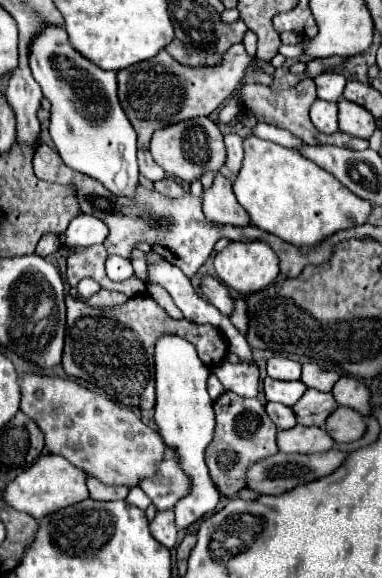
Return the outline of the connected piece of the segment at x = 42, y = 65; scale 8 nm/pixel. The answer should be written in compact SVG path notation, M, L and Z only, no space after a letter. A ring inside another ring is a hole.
M42 24L42 28L36 32L34 40L30 42L28 60L30 60L30 70L34 80L40 84L44 96L52 102L50 136L64 164L70 166L72 170L78 170L102 182L116 196L128 196L128 198L134 196L138 188L138 176L140 176L138 160L136 160L136 132L120 108L120 102L116 96L116 72L106 72L94 66L82 54L78 54L68 44L66 30L54 24ZM56 56L66 56L84 74L84 82L88 86L96 86L106 94L108 114L104 118L86 118L84 114L80 114L80 108L86 106L86 94L80 92L80 86L76 82L70 82L58 76L58 70L54 68Z

